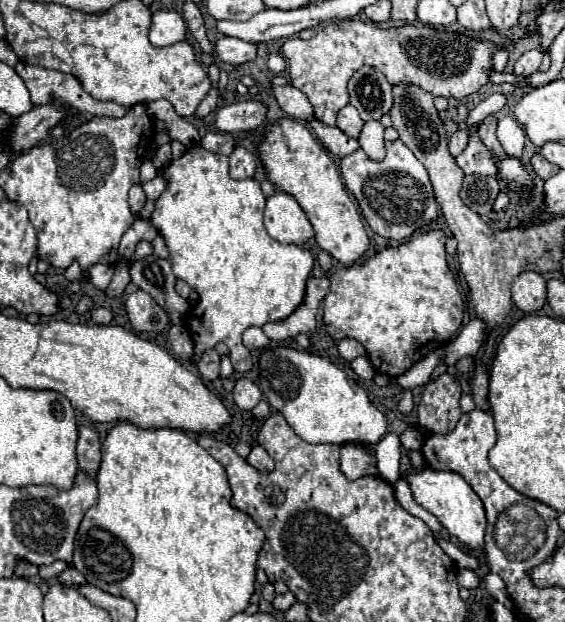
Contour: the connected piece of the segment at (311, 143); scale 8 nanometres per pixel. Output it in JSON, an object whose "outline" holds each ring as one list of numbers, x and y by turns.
{"outline":[[281,118,265,128,265,140,259,146,259,152,267,178,273,182,273,186,295,196,295,200,301,204,315,230,317,246,329,252,341,264,353,266,367,252,369,236,325,144,303,122,299,124,293,118]]}

